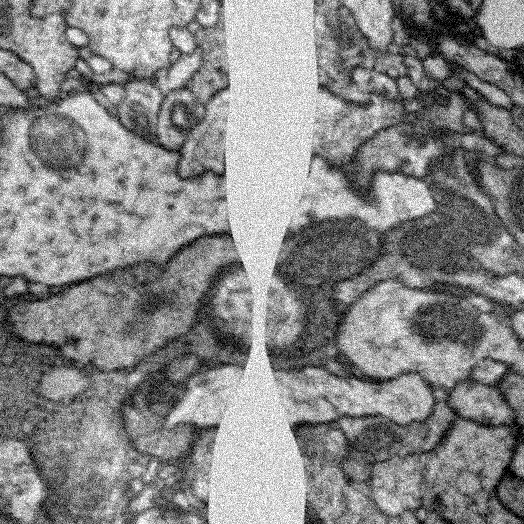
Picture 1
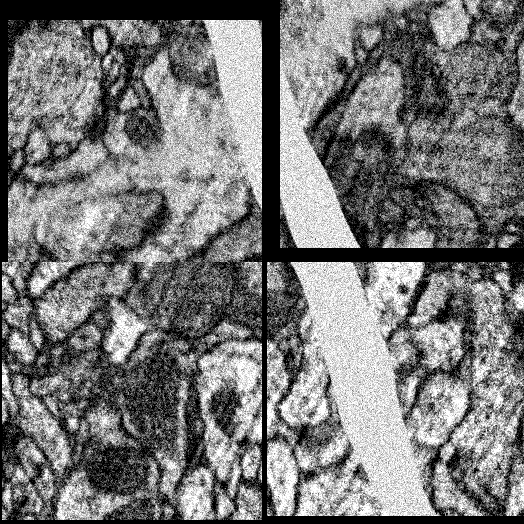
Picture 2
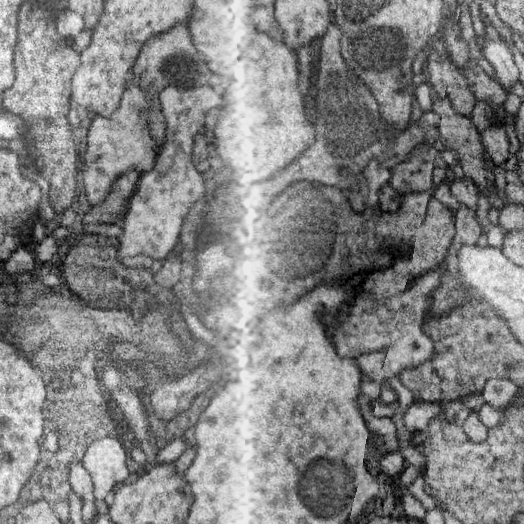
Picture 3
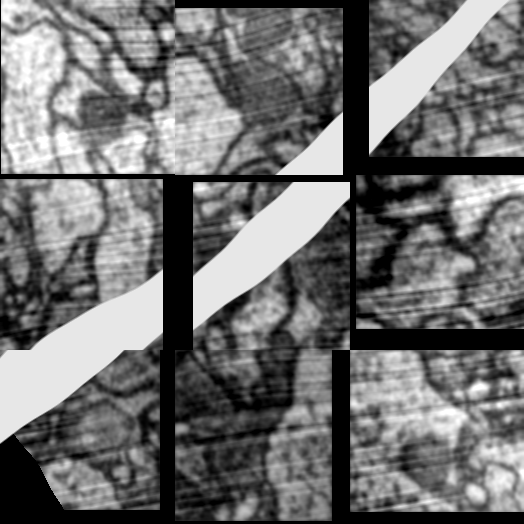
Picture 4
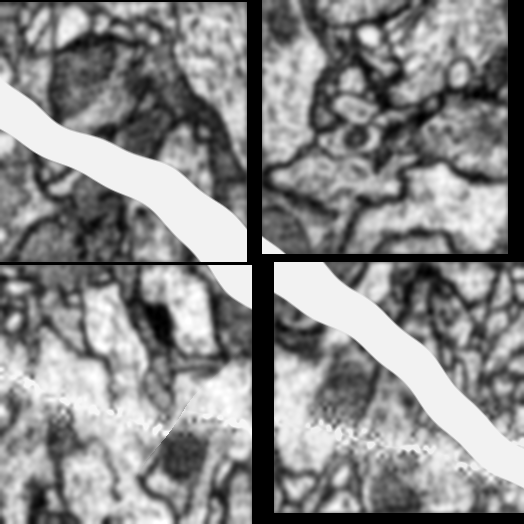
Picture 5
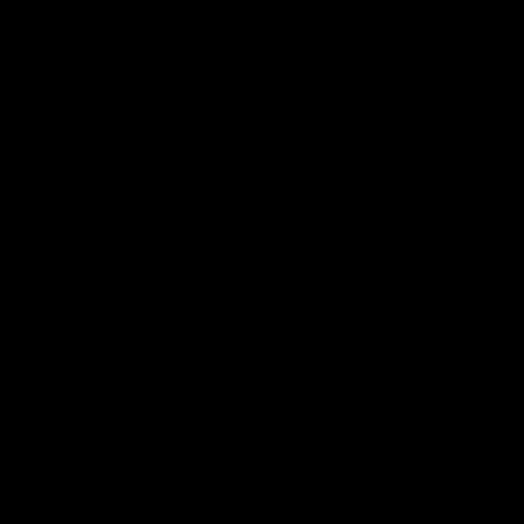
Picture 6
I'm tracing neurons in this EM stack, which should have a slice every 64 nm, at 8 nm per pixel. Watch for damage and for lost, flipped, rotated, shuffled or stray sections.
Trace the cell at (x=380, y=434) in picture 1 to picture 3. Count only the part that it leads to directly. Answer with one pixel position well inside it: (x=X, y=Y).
(x=169, y=58)

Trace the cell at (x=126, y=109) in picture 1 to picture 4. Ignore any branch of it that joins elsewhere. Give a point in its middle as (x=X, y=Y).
(x=447, y=372)

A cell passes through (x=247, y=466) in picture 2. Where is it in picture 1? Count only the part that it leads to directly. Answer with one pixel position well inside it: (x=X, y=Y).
(x=488, y=370)

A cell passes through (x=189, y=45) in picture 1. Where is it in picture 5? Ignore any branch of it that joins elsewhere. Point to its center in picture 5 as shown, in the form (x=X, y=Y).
(x=461, y=76)

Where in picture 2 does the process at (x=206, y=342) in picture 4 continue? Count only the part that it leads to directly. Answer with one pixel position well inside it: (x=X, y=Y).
(x=388, y=211)

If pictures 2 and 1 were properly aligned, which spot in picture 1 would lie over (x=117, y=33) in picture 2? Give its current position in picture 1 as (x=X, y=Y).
(x=62, y=50)

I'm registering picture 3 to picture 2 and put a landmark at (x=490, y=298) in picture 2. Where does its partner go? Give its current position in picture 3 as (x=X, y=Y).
(x=58, y=193)

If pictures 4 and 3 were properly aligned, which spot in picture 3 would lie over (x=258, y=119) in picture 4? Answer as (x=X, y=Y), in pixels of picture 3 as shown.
(x=331, y=136)

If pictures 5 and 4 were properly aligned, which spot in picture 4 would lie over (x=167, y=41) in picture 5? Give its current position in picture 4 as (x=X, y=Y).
(x=261, y=484)

